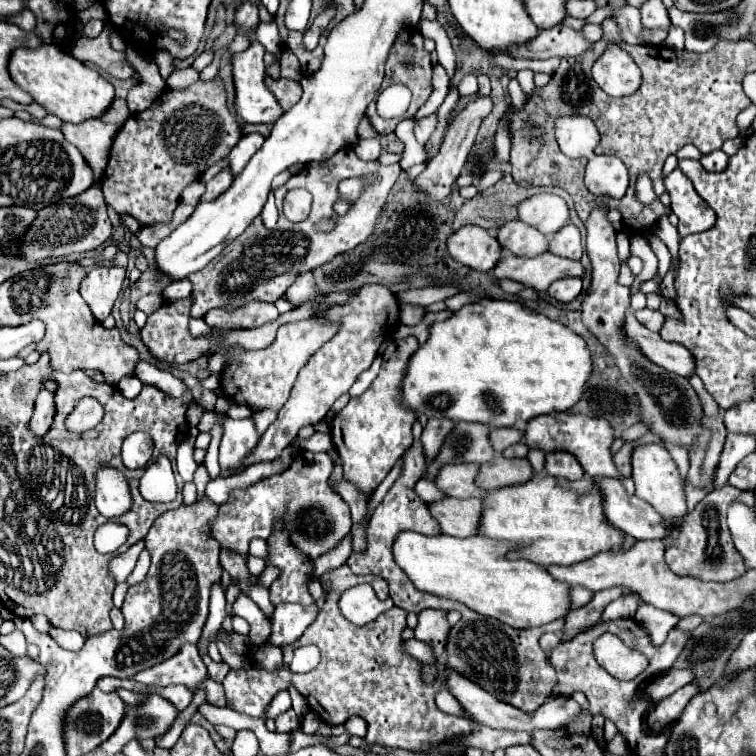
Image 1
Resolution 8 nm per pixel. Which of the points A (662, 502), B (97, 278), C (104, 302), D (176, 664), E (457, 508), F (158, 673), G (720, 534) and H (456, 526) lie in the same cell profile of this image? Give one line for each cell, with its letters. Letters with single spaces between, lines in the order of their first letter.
A
B C
D F
E H
G

